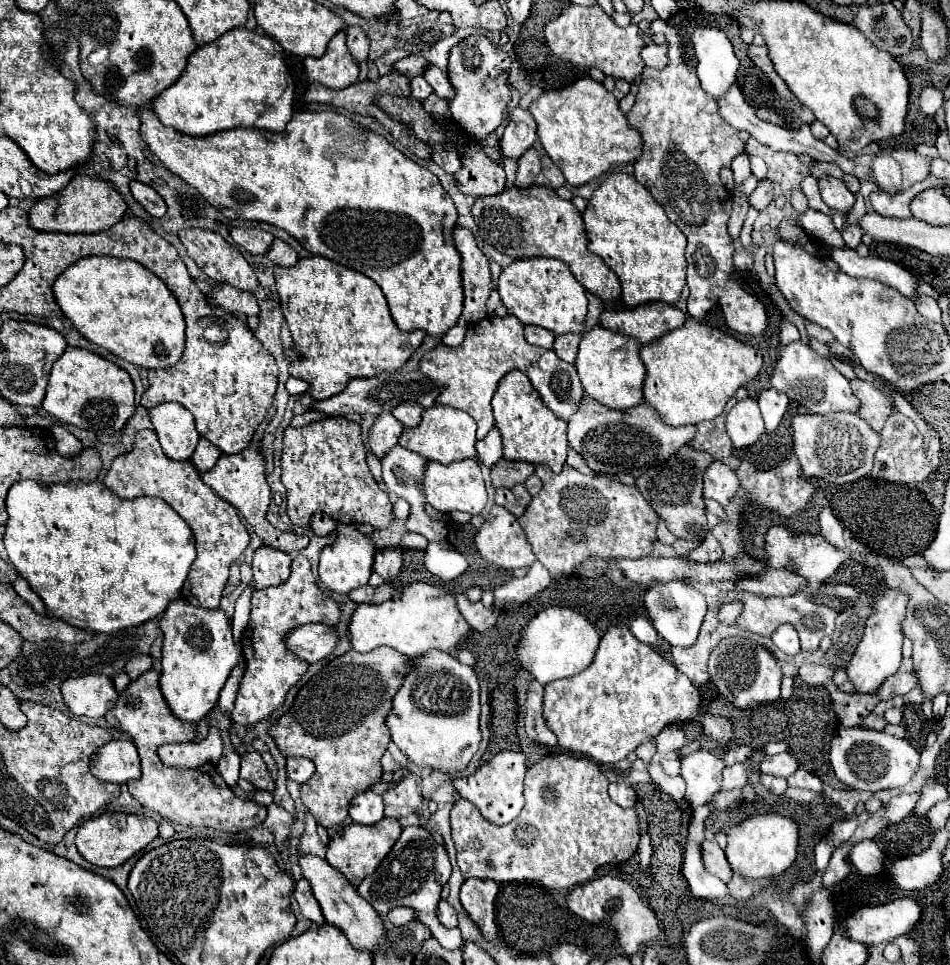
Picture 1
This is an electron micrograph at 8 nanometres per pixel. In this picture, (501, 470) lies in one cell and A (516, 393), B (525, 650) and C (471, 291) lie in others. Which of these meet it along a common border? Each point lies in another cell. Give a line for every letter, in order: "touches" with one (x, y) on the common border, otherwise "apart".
A: touches (519, 460)
B: apart
C: apart

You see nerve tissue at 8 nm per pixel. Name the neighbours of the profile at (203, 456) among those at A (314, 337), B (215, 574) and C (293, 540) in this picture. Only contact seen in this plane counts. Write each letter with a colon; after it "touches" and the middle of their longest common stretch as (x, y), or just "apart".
A: apart
B: touches (194, 466)
C: touches (212, 467)

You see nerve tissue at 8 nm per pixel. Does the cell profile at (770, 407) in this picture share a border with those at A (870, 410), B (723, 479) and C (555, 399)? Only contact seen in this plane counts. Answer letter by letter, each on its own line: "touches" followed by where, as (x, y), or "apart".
A: apart
B: apart
C: apart

